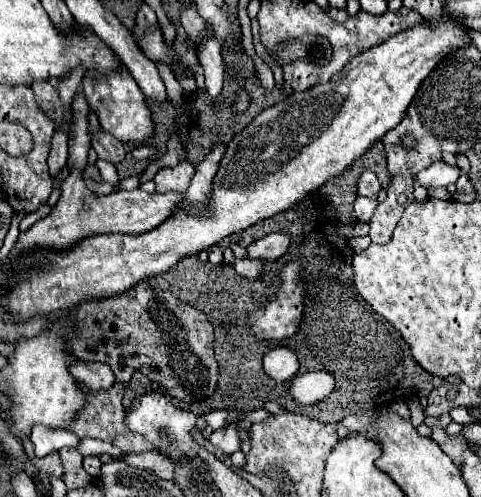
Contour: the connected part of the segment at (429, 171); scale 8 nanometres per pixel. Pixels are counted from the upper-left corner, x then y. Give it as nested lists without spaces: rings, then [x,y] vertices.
[[[444,160],[440,162],[434,162],[432,166],[424,168],[422,172],[416,174],[416,180],[424,186],[424,188],[438,188],[438,186],[448,186],[448,184],[454,184],[460,176],[460,168],[458,166],[450,166],[446,164]]]

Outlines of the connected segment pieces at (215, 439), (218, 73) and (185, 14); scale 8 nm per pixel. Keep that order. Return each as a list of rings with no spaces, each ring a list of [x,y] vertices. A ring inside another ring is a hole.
[[[236,424],[228,426],[228,428],[218,428],[210,434],[208,438],[216,448],[224,450],[226,454],[234,454],[236,450],[240,450],[240,438],[238,438],[238,428]]]
[[[210,38],[200,54],[198,60],[204,68],[204,76],[206,76],[206,92],[212,100],[216,100],[222,92],[222,84],[224,84],[224,60],[222,60],[222,46],[216,38]]]
[[[190,2],[190,4],[182,10],[180,20],[182,20],[182,26],[184,26],[184,30],[186,30],[188,36],[194,36],[196,32],[202,32],[202,28],[204,28],[204,20],[202,20],[202,16],[198,14],[194,2]]]

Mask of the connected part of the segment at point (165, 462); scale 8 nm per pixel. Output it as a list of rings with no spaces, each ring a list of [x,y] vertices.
[[[158,450],[142,452],[142,454],[138,454],[134,458],[134,462],[136,462],[138,468],[150,470],[150,472],[154,472],[156,476],[160,476],[164,480],[172,480],[174,478],[174,466],[176,466],[176,462],[170,456],[158,452]]]

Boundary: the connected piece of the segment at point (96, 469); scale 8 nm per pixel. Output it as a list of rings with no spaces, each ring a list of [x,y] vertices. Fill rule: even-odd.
[[[89,456],[83,459],[83,467],[92,477],[97,477],[99,475],[101,466],[102,462],[99,457]]]

